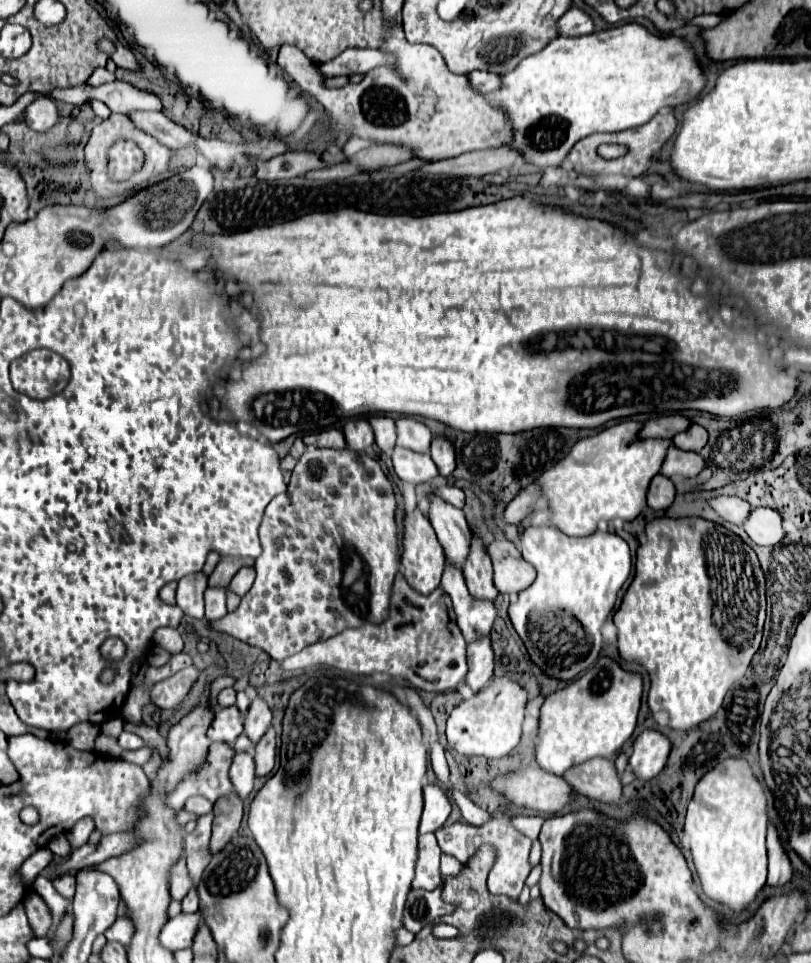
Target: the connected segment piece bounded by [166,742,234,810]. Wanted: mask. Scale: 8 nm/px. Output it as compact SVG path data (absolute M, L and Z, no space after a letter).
M220 742L210 744L206 762L200 768L196 768L194 774L186 774L182 778L182 782L166 796L166 804L178 810L186 802L186 798L196 794L208 798L212 804L218 798L232 794L232 784L228 778L228 768L232 764L232 758L234 750L228 744Z

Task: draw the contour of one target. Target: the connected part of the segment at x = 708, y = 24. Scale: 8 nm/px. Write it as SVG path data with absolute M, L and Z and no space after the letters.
M708 14L708 16L696 16L696 18L688 20L686 24L690 24L690 26L698 26L698 28L712 28L712 26L716 26L720 20L722 20L722 18L716 16L716 14Z

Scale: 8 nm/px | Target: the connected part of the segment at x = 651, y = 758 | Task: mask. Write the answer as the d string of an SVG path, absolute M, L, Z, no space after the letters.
M644 730L632 744L632 754L628 766L634 776L642 782L652 780L660 774L670 754L670 742L656 730Z

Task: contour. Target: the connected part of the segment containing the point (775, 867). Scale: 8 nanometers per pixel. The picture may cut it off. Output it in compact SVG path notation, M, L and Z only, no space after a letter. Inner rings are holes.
M772 824L768 826L766 846L768 846L768 882L766 882L766 886L784 888L792 878L792 866L778 840L778 832Z

